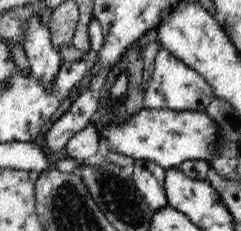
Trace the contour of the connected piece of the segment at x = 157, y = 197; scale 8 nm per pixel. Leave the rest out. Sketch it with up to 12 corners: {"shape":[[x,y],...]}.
{"shape":[[136,159],[133,181],[149,208],[169,206],[166,168]]}

